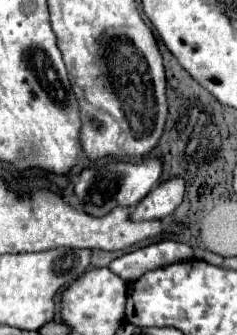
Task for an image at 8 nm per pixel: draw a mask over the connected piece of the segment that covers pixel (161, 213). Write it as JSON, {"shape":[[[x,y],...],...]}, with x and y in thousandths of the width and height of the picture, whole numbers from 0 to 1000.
{"shape":[[[738,528],[646,558],[561,630],[561,654],[696,654],[738,630],[781,576],[781,540]]]}

